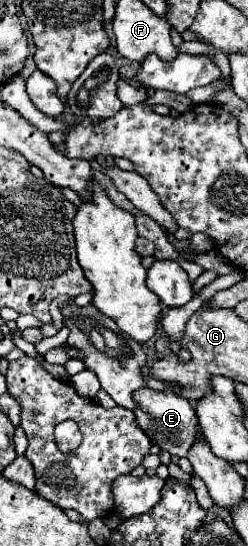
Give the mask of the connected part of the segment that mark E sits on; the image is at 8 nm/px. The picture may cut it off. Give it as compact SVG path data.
M149 387L135 391L135 401L139 401L139 409L133 411L135 423L139 423L151 443L169 451L173 457L185 457L197 437L197 415L193 405L173 391L153 391Z

